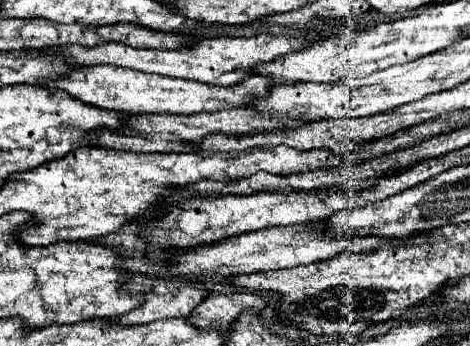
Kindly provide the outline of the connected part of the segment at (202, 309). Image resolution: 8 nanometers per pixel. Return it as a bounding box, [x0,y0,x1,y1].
[190,293,268,329]

